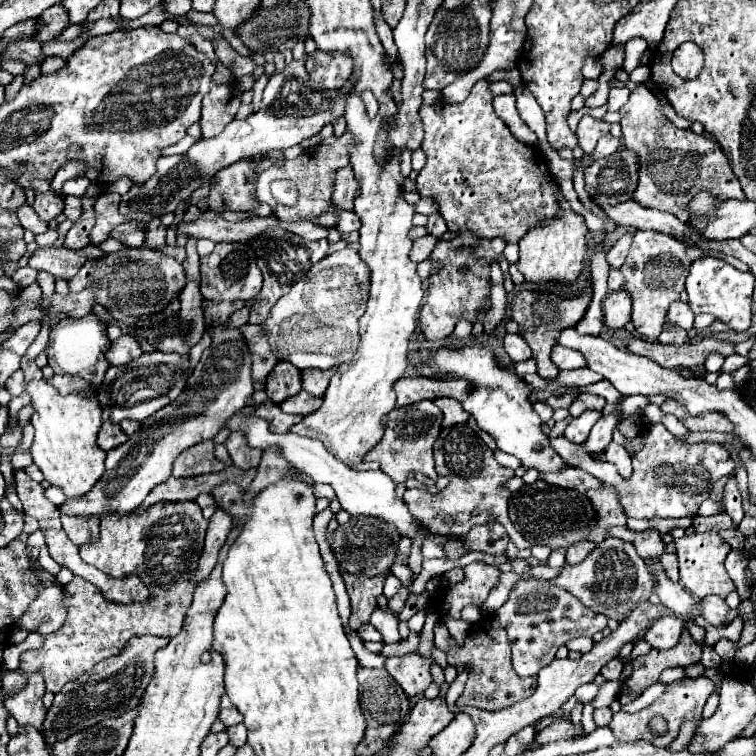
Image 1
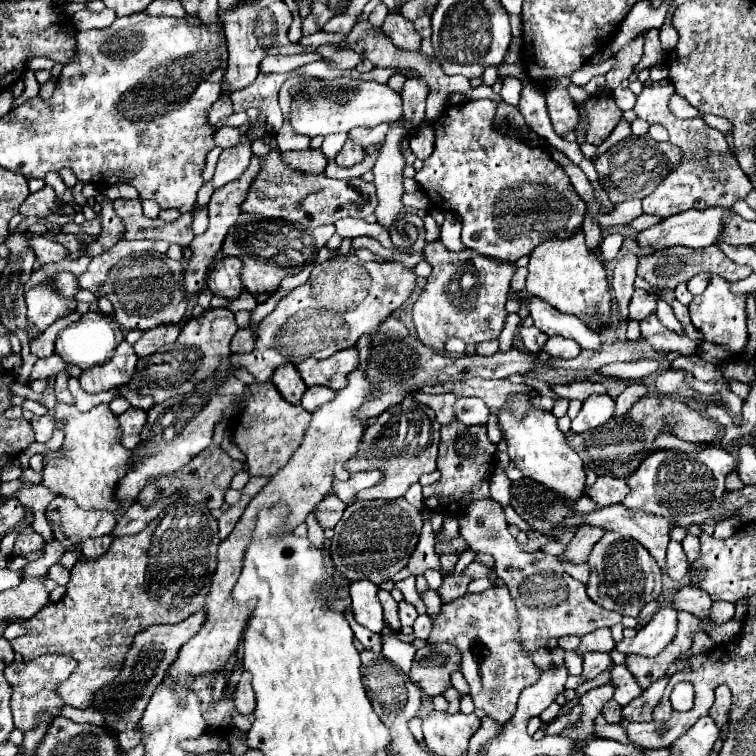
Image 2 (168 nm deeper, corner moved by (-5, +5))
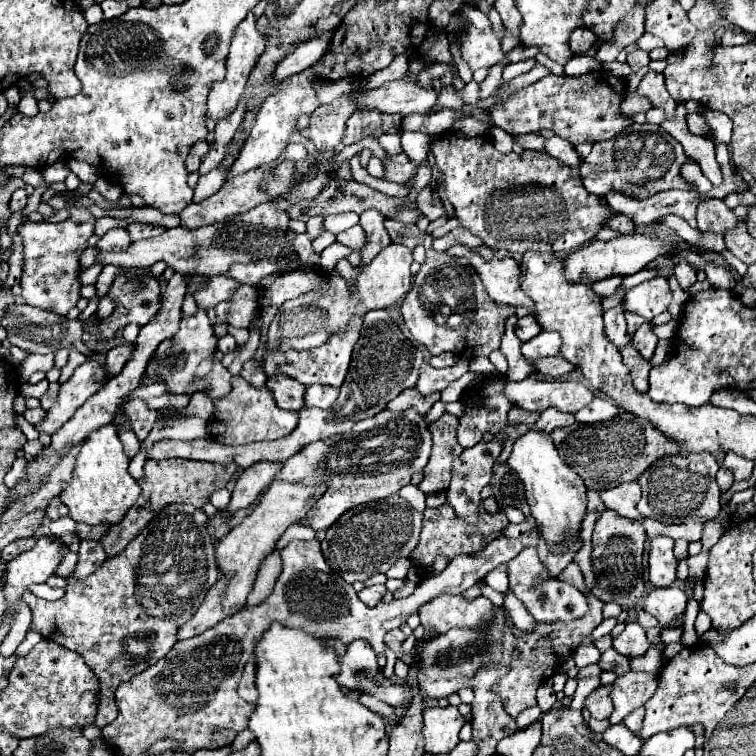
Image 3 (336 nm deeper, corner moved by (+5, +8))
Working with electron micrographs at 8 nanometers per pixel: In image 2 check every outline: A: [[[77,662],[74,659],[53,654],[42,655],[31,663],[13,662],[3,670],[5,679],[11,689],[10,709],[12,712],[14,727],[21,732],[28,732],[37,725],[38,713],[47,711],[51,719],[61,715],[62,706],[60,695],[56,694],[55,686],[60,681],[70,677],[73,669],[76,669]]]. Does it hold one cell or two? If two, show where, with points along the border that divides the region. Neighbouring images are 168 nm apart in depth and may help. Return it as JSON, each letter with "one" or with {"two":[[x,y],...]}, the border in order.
{"A":"one"}

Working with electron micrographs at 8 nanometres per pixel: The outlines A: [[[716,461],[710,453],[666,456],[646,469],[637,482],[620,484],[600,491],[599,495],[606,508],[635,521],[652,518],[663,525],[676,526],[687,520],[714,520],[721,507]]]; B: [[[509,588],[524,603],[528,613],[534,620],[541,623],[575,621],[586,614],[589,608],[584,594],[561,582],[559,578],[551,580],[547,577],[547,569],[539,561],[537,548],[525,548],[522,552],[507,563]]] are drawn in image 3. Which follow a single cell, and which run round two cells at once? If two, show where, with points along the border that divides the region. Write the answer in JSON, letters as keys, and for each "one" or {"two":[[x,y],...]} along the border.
{"A":{"two":[[637,482],[640,488],[640,497],[636,503],[636,508],[645,517]]},"B":"one"}

